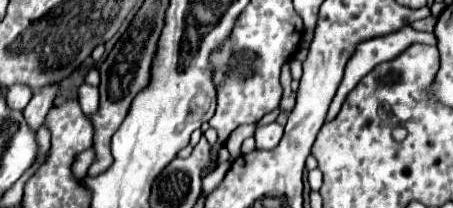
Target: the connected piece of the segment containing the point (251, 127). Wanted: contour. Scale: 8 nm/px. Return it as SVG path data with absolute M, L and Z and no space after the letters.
M256 122L252 124L246 124L238 127L229 136L229 140L225 143L225 147L230 153L229 161L234 162L241 155L241 145L243 140L251 137L255 133Z

